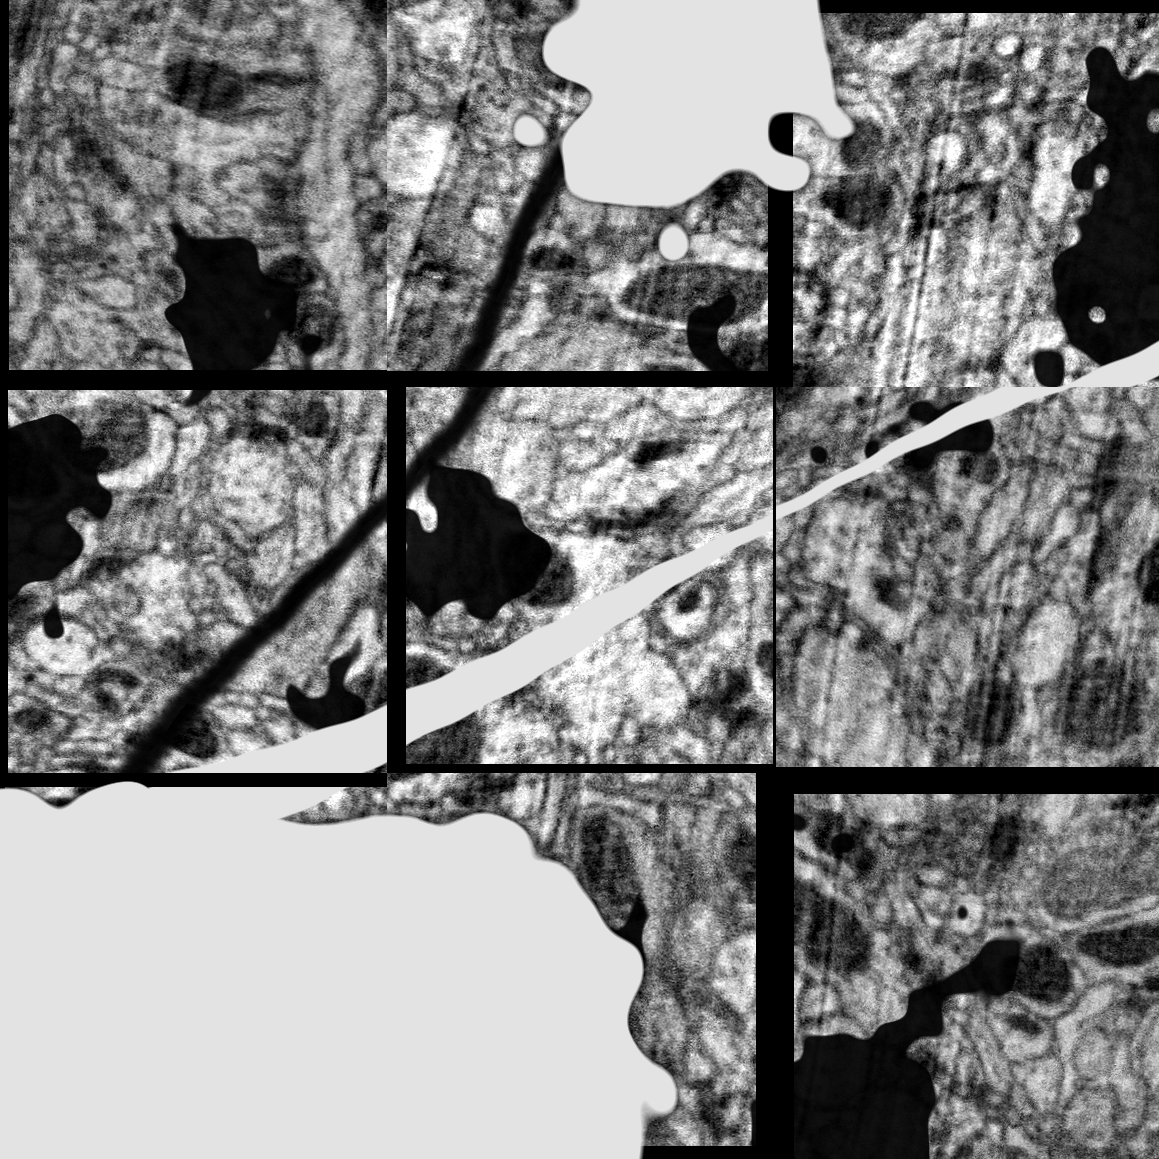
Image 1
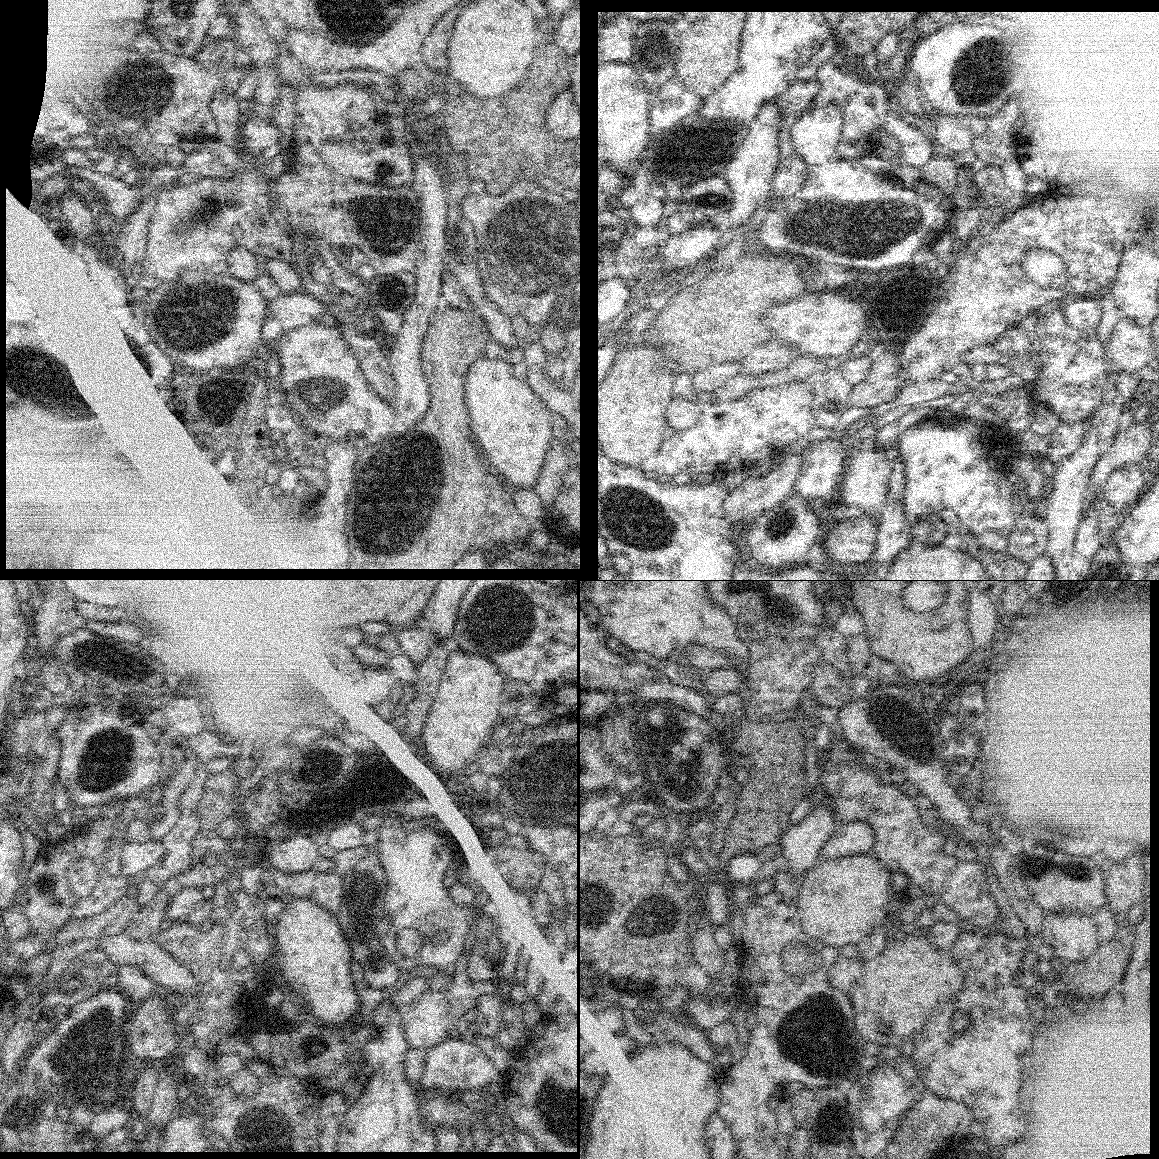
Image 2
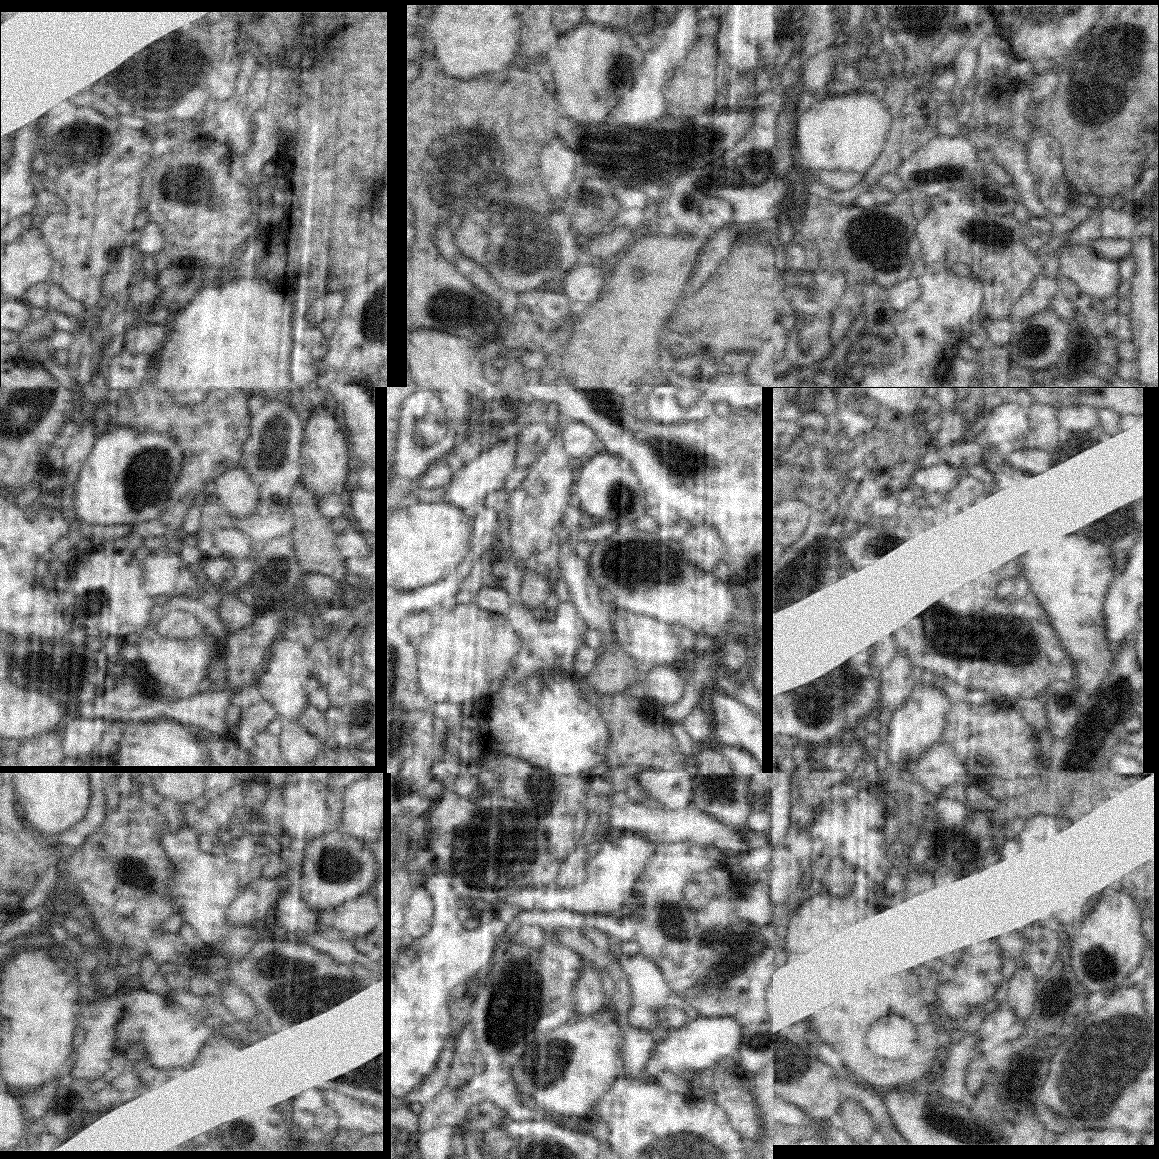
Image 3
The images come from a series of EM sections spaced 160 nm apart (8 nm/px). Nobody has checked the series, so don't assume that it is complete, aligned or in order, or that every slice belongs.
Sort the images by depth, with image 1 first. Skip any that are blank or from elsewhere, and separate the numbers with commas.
1, 2, 3

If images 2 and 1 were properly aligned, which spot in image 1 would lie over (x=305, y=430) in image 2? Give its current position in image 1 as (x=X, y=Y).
(x=226, y=545)

